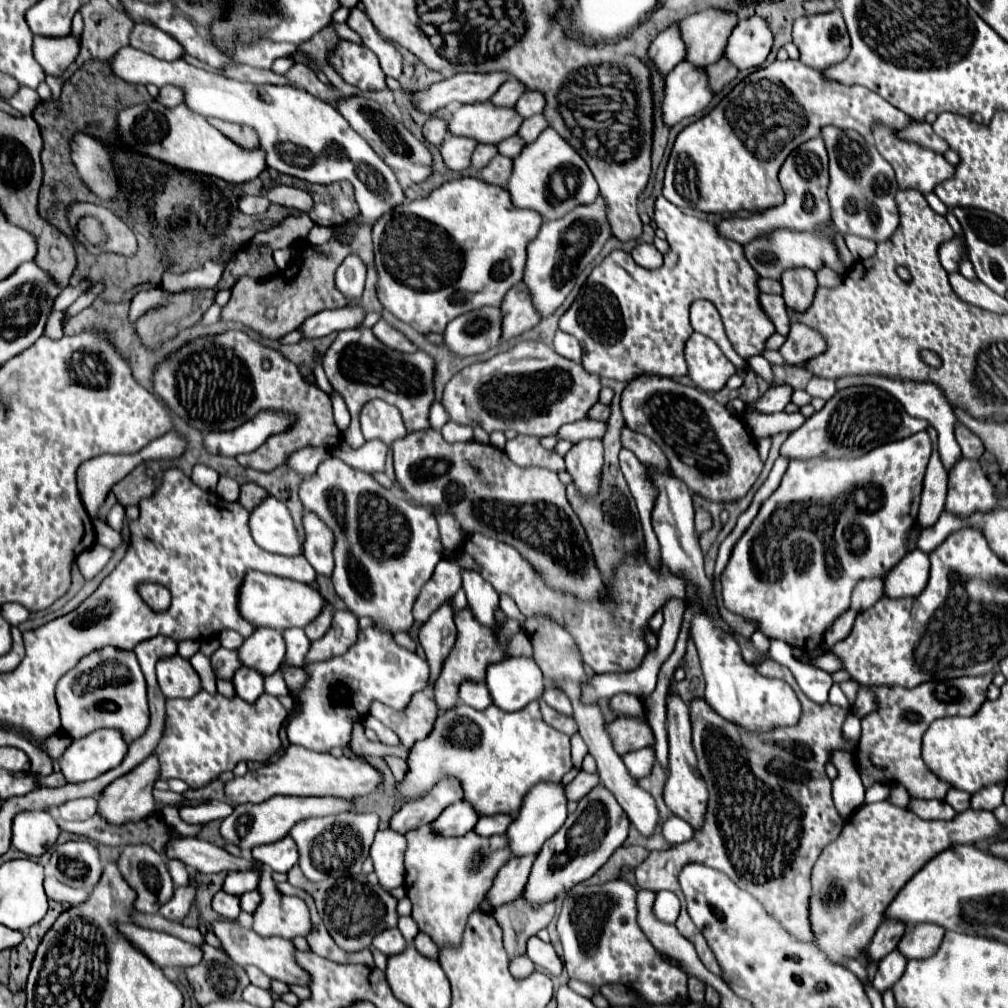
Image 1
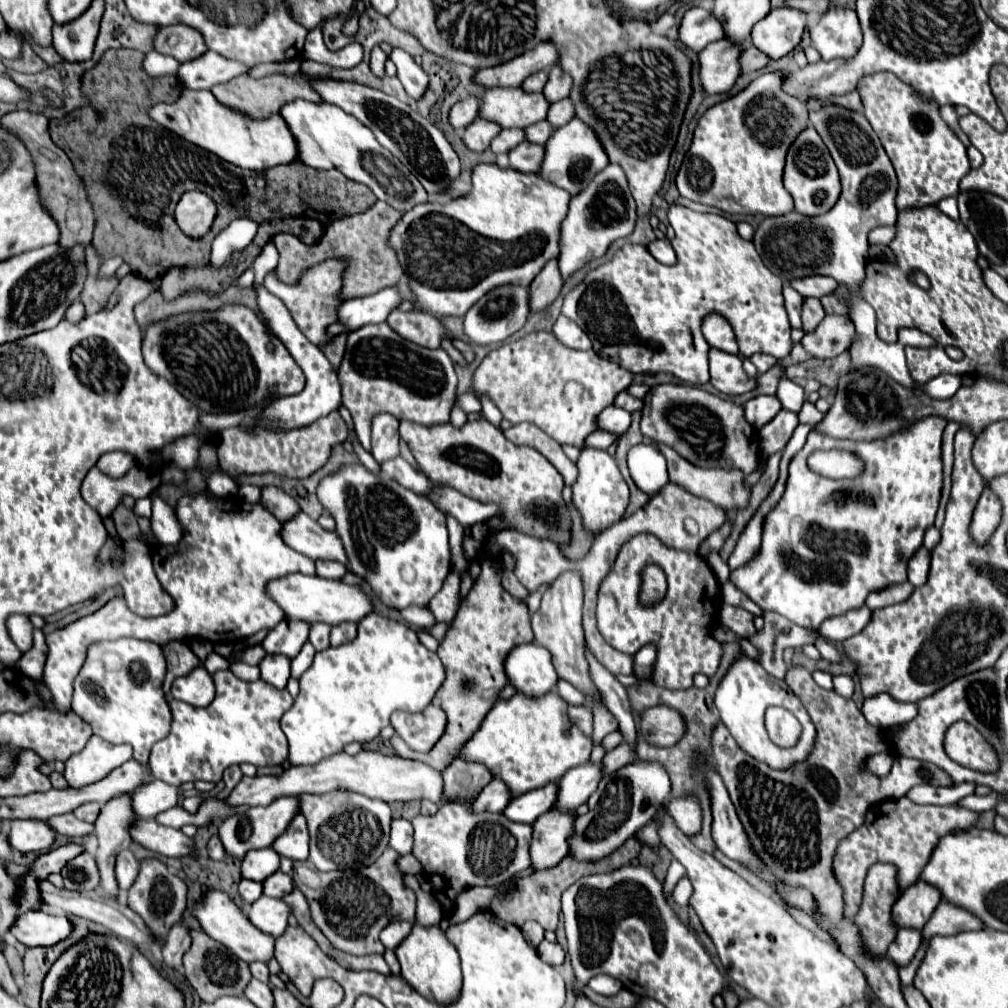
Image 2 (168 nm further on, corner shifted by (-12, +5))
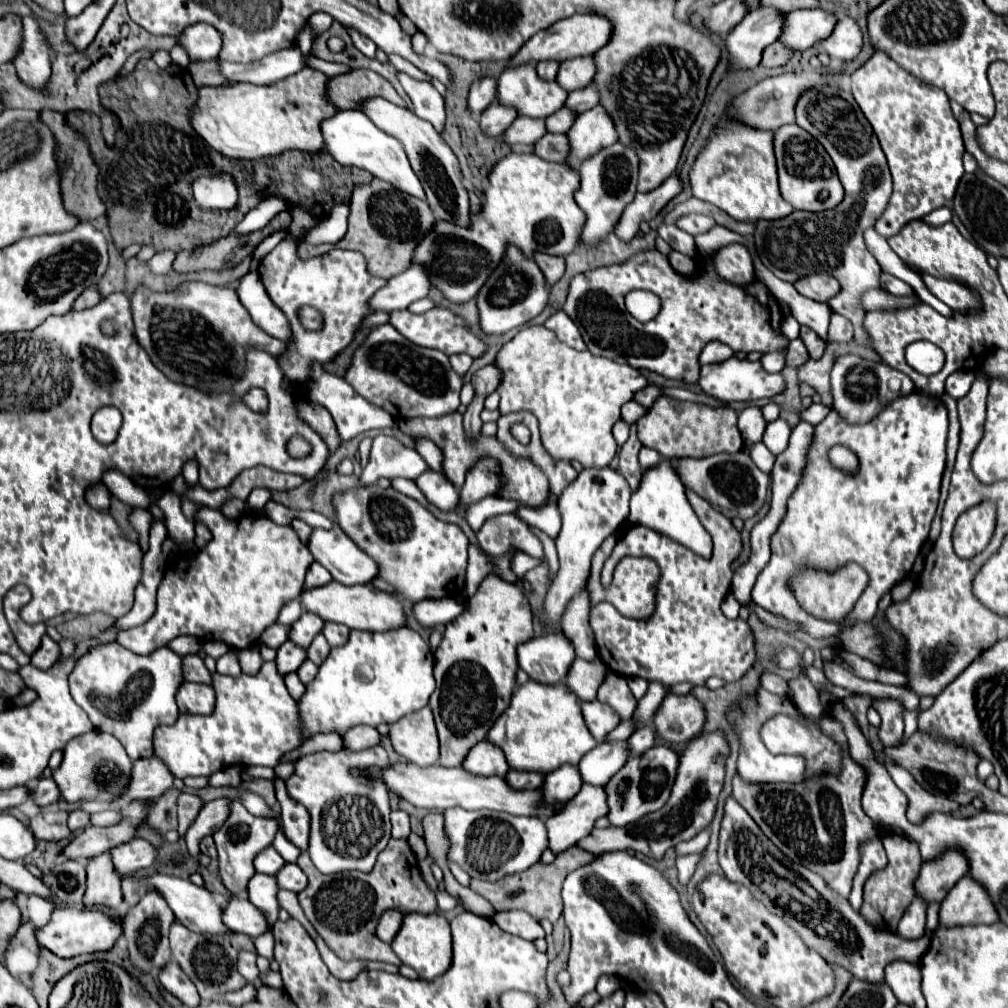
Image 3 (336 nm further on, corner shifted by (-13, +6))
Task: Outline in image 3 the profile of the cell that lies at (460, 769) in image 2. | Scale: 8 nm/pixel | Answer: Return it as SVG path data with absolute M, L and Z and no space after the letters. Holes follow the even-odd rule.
M482 740L476 748L470 750L468 758L464 760L464 768L472 770L472 774L484 774L484 776L492 774L506 776L510 770L504 752L488 740Z

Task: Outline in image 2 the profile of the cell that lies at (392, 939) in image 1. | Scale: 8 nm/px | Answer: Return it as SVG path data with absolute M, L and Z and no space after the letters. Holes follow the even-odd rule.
M395 921L381 931L381 943L387 949L397 949L403 943L403 939L411 933L411 929L413 929L413 923L409 921Z

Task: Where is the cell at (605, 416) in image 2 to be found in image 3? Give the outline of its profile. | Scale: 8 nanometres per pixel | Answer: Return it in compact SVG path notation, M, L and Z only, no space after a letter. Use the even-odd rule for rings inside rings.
M630 400L630 402L626 402L626 404L622 406L622 420L628 422L628 424L634 424L634 422L636 422L638 418L642 418L646 412L648 412L648 410L646 410L642 404L638 404L636 400Z

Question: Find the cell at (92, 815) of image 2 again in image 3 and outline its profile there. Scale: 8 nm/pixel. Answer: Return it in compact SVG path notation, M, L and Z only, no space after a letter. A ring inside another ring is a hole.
M74 810L74 812L70 812L70 816L68 816L68 828L72 830L72 832L80 832L82 828L86 828L90 822L90 814L86 814L86 812L82 812L82 810Z

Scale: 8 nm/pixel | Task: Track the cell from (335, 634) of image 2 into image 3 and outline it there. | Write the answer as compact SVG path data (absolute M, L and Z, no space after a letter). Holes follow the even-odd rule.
M326 622L326 624L324 624L322 634L326 636L326 640L328 640L328 644L330 644L330 646L344 646L344 644L348 642L350 628L348 628L348 626L344 626L344 624Z

